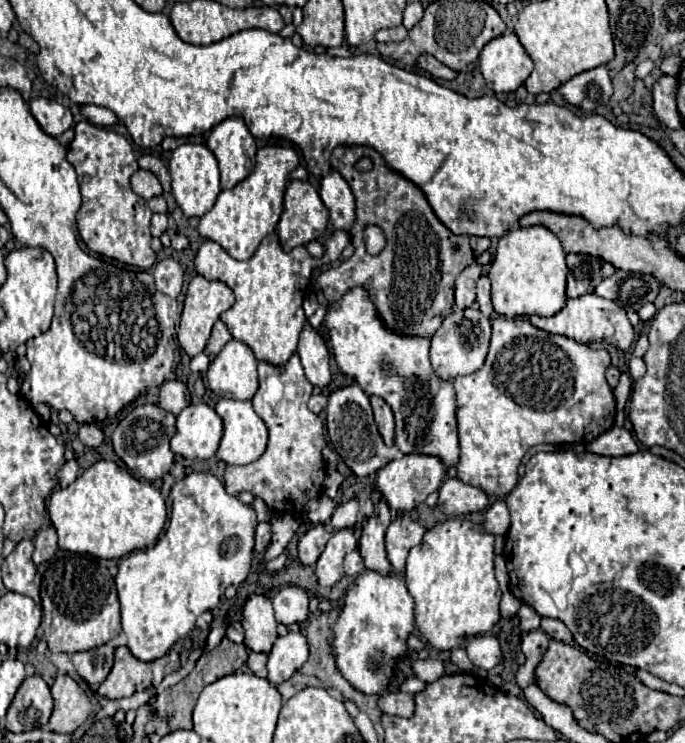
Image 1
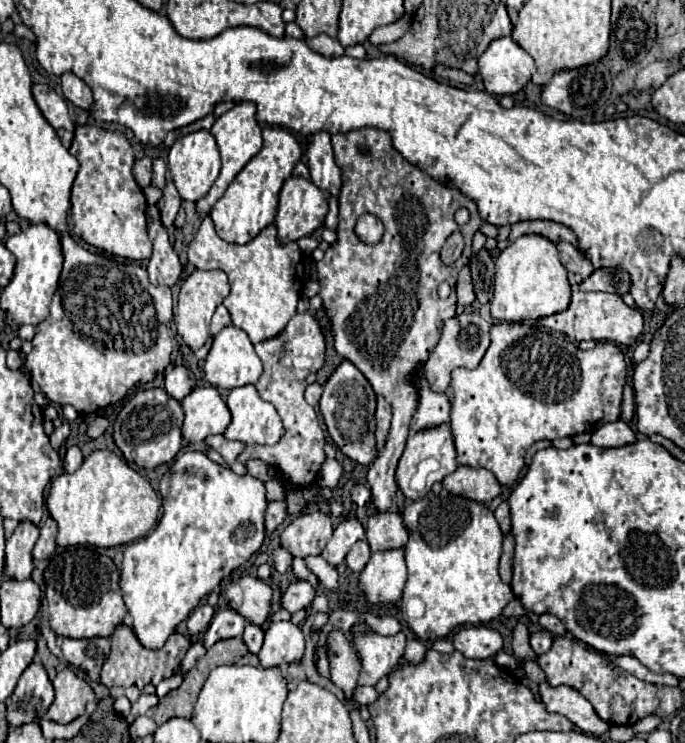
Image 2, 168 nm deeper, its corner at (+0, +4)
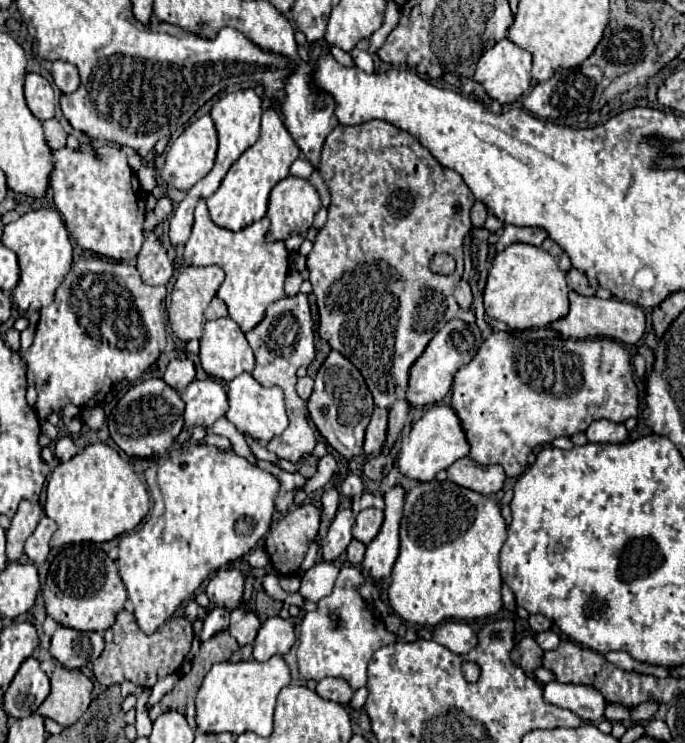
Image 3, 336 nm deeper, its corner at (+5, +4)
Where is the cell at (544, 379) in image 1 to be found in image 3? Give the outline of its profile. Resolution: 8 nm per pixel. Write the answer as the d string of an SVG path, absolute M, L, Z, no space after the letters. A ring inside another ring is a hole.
M493 332L481 344L475 358L457 372L451 390L451 406L461 416L471 454L479 464L501 464L507 476L517 478L527 468L527 456L539 442L573 436L599 418L625 422L639 414L639 390L633 380L629 352L611 338L563 340L515 340L507 332Z

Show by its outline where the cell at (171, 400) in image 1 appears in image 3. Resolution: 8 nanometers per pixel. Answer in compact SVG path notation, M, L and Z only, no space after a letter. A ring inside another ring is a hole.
M175 358L175 360L171 360L165 374L163 374L163 378L165 378L165 382L169 386L173 386L181 394L187 388L187 384L191 384L195 380L195 364L193 364L193 360L191 358L183 358L183 360Z

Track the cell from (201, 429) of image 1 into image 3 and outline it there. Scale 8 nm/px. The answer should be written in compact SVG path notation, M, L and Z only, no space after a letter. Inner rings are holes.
M215 378L193 380L181 394L185 400L185 426L211 426L215 420L225 416L227 390Z

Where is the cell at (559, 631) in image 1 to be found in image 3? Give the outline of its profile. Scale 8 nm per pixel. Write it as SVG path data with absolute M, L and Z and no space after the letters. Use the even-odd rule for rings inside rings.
M535 614L535 616L529 616L529 626L535 632L545 632L545 630L551 630L551 620L545 618L543 614Z

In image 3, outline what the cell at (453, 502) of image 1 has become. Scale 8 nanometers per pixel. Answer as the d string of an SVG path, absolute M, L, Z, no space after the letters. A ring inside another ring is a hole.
M469 456L453 462L447 468L447 476L455 484L473 488L475 492L481 492L481 494L493 494L493 492L501 490L503 482L505 482L503 466L499 466L499 464L483 466L483 464L477 464L475 460L471 460Z

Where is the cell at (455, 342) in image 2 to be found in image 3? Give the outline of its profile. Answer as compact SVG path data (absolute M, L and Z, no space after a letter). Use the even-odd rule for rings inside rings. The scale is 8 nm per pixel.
M451 320L447 322L427 344L425 352L415 360L415 364L409 370L409 384L407 384L407 402L409 406L431 406L435 402L441 402L453 384L455 372L469 364L473 356L477 354L477 340L473 330L463 320Z

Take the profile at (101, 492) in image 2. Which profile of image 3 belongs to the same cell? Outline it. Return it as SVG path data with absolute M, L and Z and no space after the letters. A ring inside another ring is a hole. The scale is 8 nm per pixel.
M99 442L89 444L69 462L61 462L47 480L45 514L57 522L51 546L71 542L107 542L123 532L131 532L147 516L151 498L145 482L133 472L117 450Z

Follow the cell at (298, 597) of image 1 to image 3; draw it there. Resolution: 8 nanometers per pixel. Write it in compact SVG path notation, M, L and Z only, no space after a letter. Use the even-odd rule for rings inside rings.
M317 562L301 576L301 590L299 594L311 602L321 600L333 592L333 584L337 580L339 568L331 562Z

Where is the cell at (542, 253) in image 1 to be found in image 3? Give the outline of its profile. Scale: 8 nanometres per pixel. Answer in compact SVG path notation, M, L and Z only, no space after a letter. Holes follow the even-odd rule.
M511 244L495 256L489 270L485 286L485 314L505 322L509 328L543 328L567 316L567 292L565 274L549 252L529 244Z

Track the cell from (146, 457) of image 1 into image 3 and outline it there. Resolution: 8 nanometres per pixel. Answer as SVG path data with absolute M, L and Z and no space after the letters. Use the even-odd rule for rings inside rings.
M163 378L143 380L127 390L127 394L117 402L109 416L109 432L113 442L127 454L137 458L155 458L165 454L183 428L183 408L179 392L171 388Z

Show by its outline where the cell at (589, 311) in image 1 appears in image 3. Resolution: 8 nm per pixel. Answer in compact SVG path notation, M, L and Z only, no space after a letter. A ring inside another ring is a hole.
M569 292L569 302L571 302L571 310L565 318L553 322L553 330L557 330L563 338L595 338L595 336L605 336L605 338L613 338L619 340L623 344L637 344L639 338L643 336L647 322L645 322L645 314L639 306L617 300L617 298L595 298L595 296L581 296L577 292Z

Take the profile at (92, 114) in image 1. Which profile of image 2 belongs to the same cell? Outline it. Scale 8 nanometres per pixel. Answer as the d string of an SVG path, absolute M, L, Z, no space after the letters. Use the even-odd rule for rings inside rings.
M64 74L62 76L62 92L64 96L78 108L82 110L92 110L94 108L94 98L92 90L86 86L86 82L78 80L74 74Z

